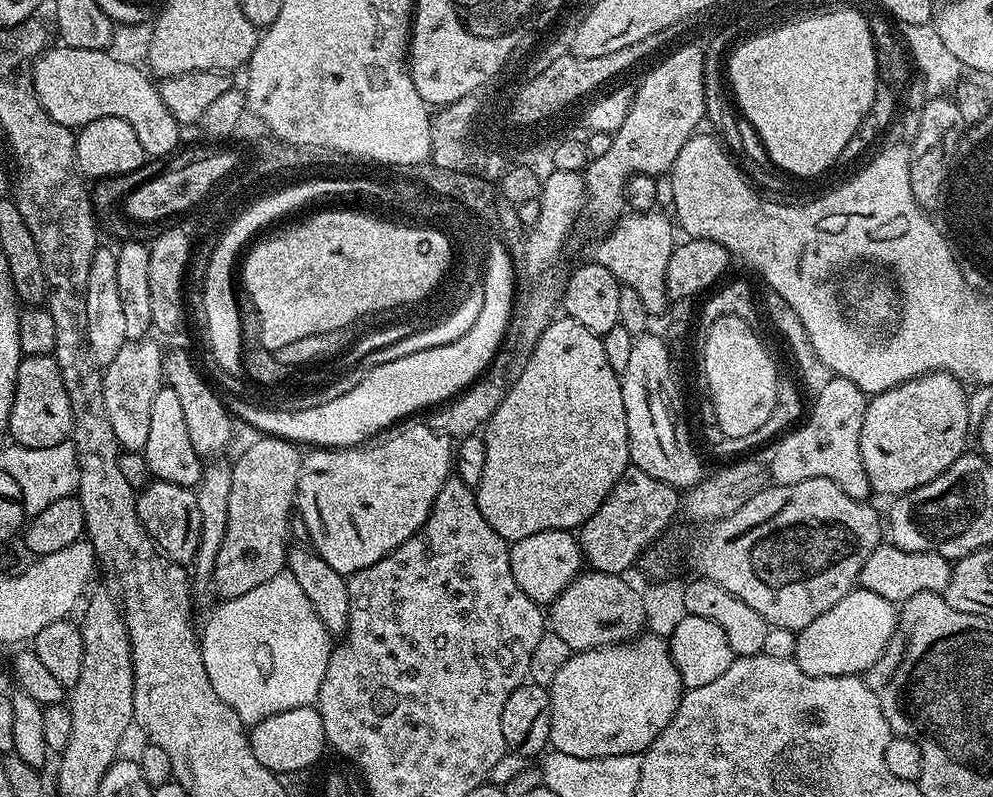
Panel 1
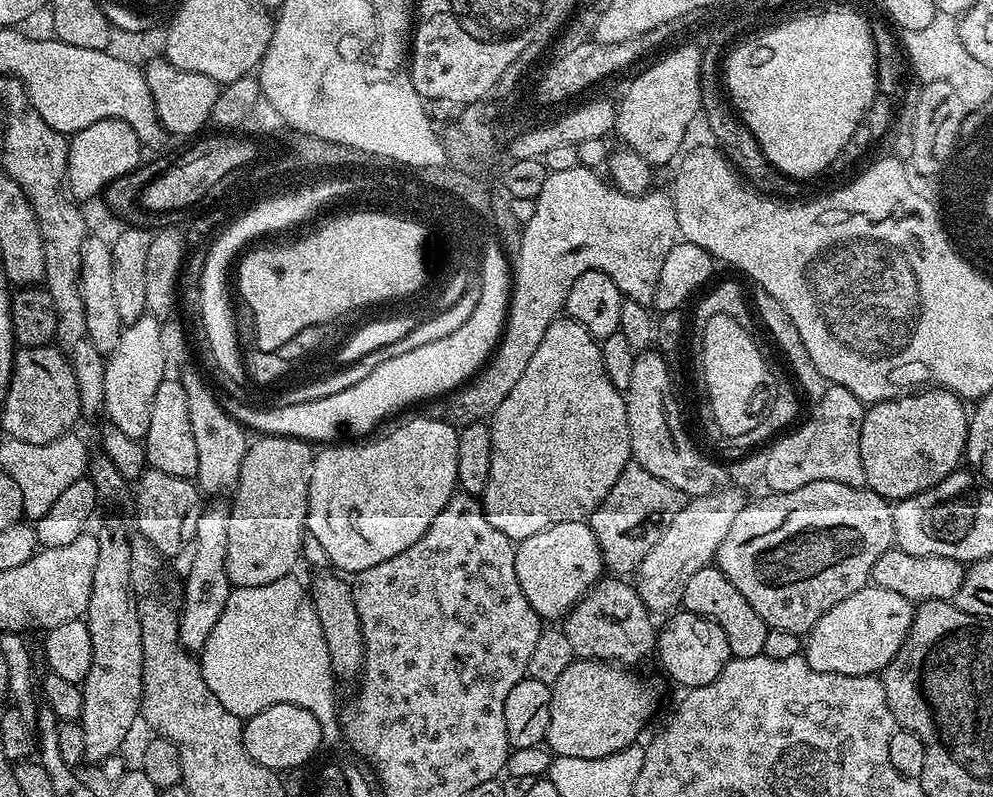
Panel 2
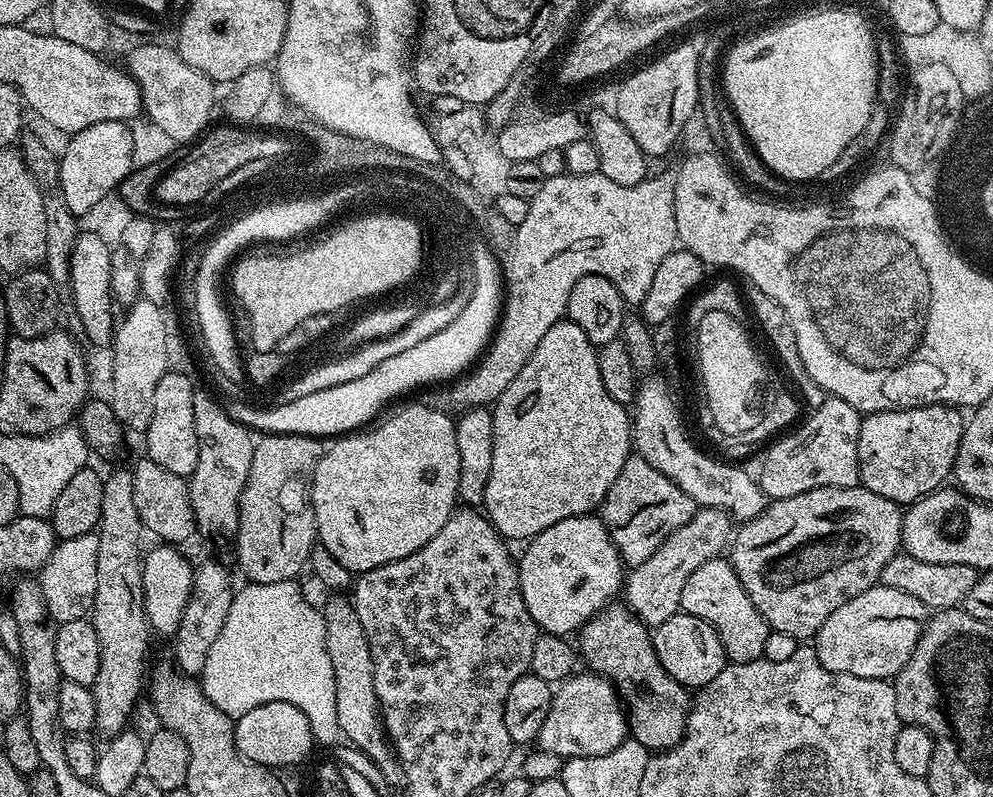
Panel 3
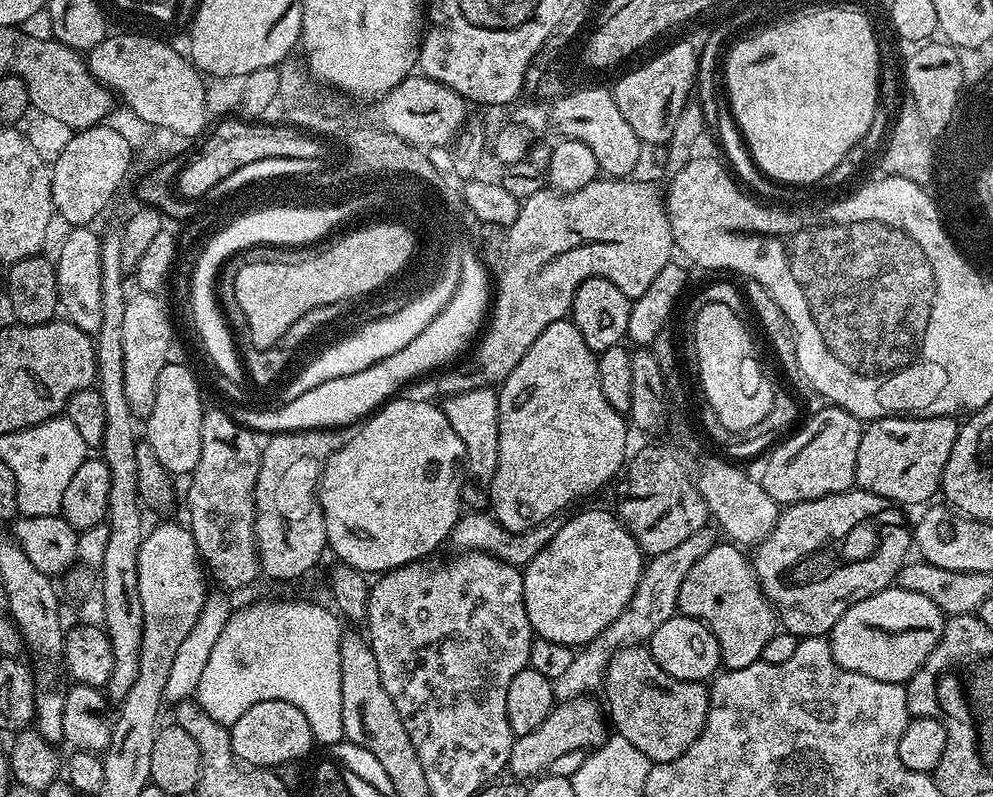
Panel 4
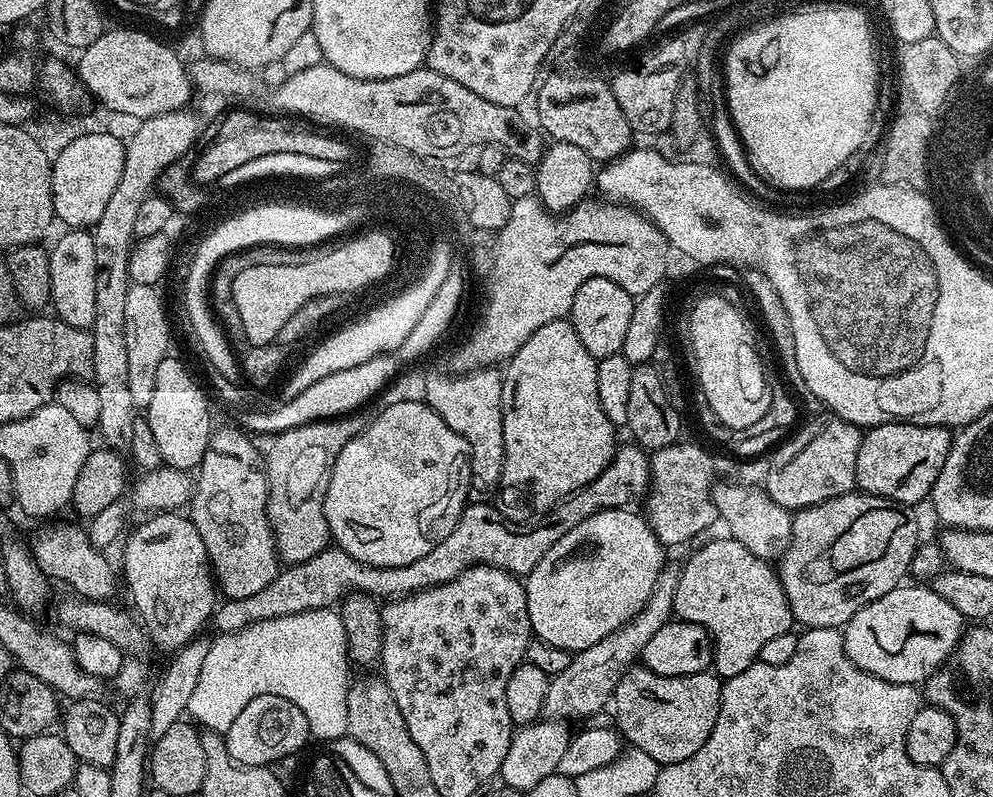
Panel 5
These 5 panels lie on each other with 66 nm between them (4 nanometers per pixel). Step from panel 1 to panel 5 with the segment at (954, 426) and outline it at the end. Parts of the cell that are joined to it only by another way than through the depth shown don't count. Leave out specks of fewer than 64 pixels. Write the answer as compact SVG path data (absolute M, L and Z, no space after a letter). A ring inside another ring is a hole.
M893 422L878 424L863 433L858 446L856 488L869 496L882 496L897 506L909 506L929 499L946 454L950 454L953 433L929 424Z

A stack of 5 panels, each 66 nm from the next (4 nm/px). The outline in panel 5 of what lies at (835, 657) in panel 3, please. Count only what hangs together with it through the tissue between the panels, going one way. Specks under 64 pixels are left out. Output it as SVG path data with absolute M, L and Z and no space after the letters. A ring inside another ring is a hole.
M901 586L890 590L890 594L882 594L874 602L864 604L854 618L844 625L844 652L864 672L874 674L886 682L895 684L911 684L913 686L923 685L931 676L946 663L955 653L960 637L966 631L966 621L963 616L946 602L930 586L916 586L920 588L908 588Z

